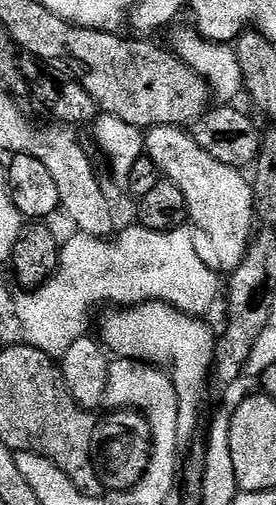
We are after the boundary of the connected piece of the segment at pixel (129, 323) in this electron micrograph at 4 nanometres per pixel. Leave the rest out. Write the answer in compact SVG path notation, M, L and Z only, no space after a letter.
M160 300L132 304L111 310L97 333L98 339L112 357L121 360L140 360L143 364L169 370L175 393L179 396L177 426L180 437L187 438L199 424L199 411L207 396L207 380L212 379L217 332L206 324L206 319L192 318L175 311Z

